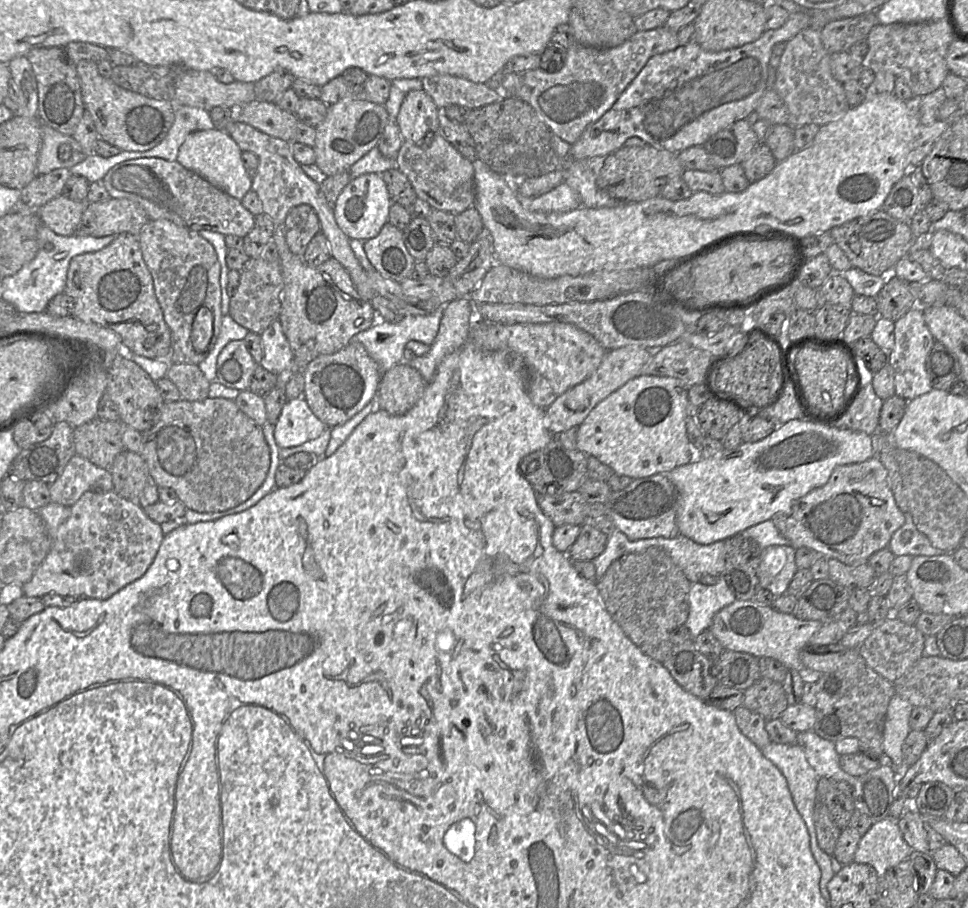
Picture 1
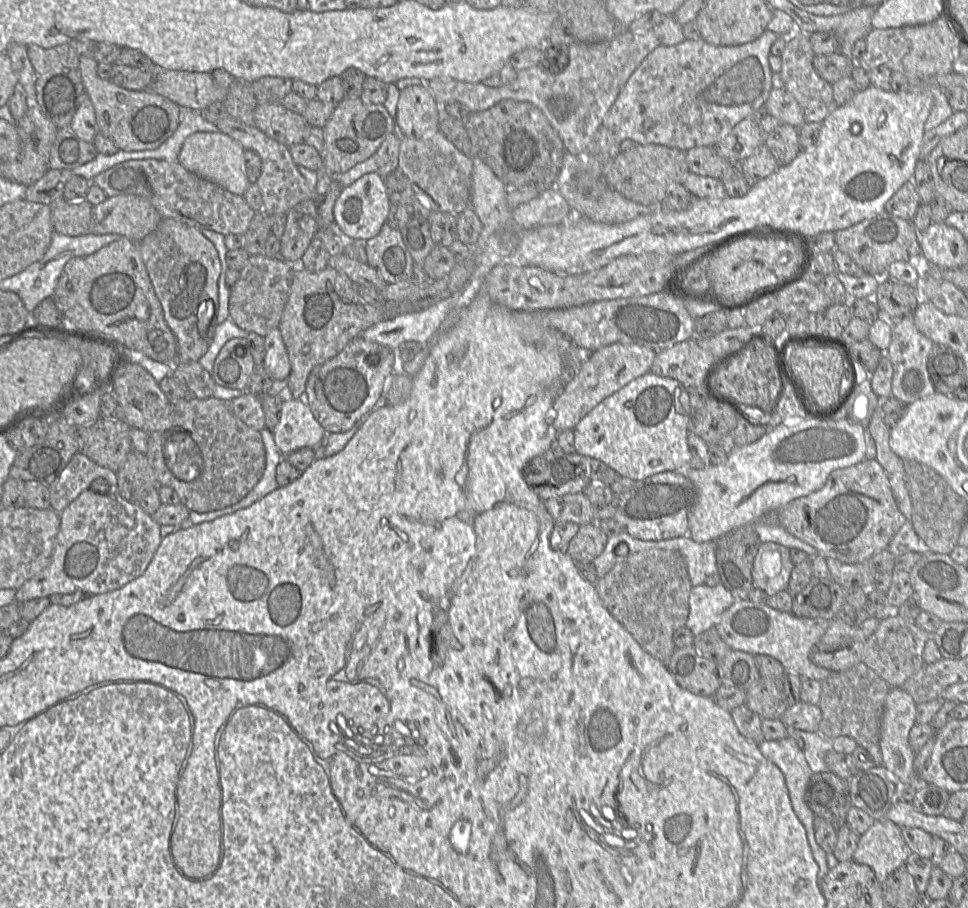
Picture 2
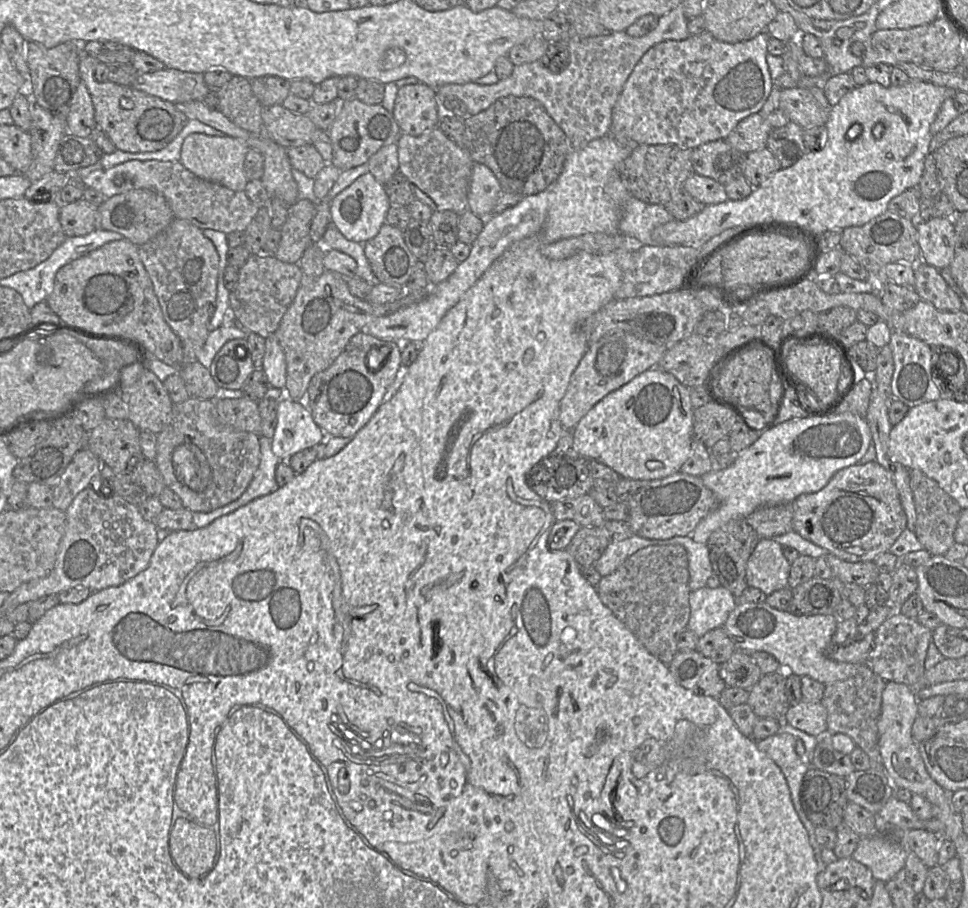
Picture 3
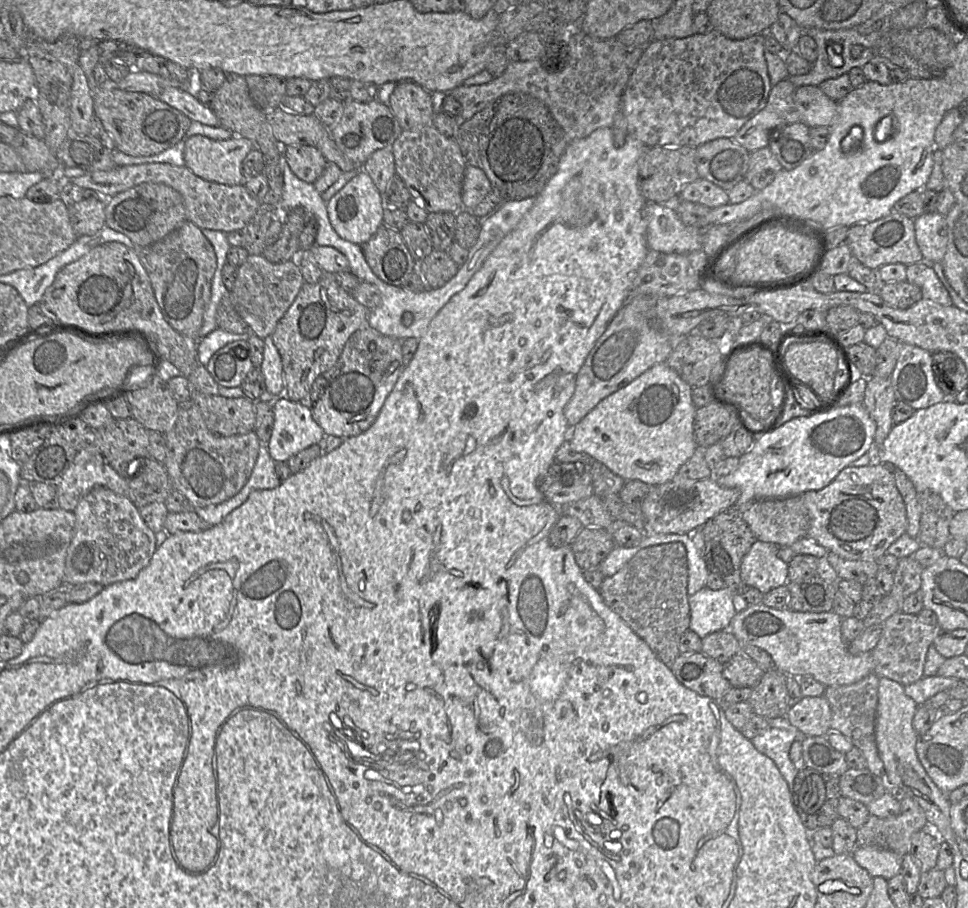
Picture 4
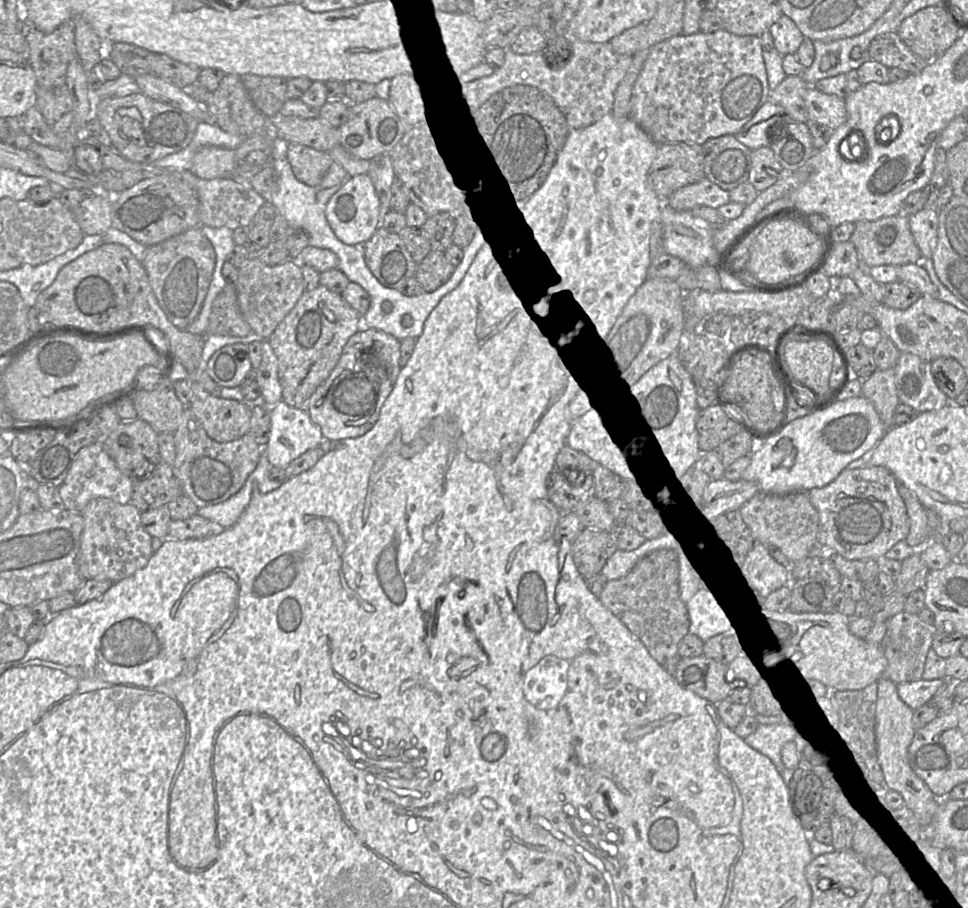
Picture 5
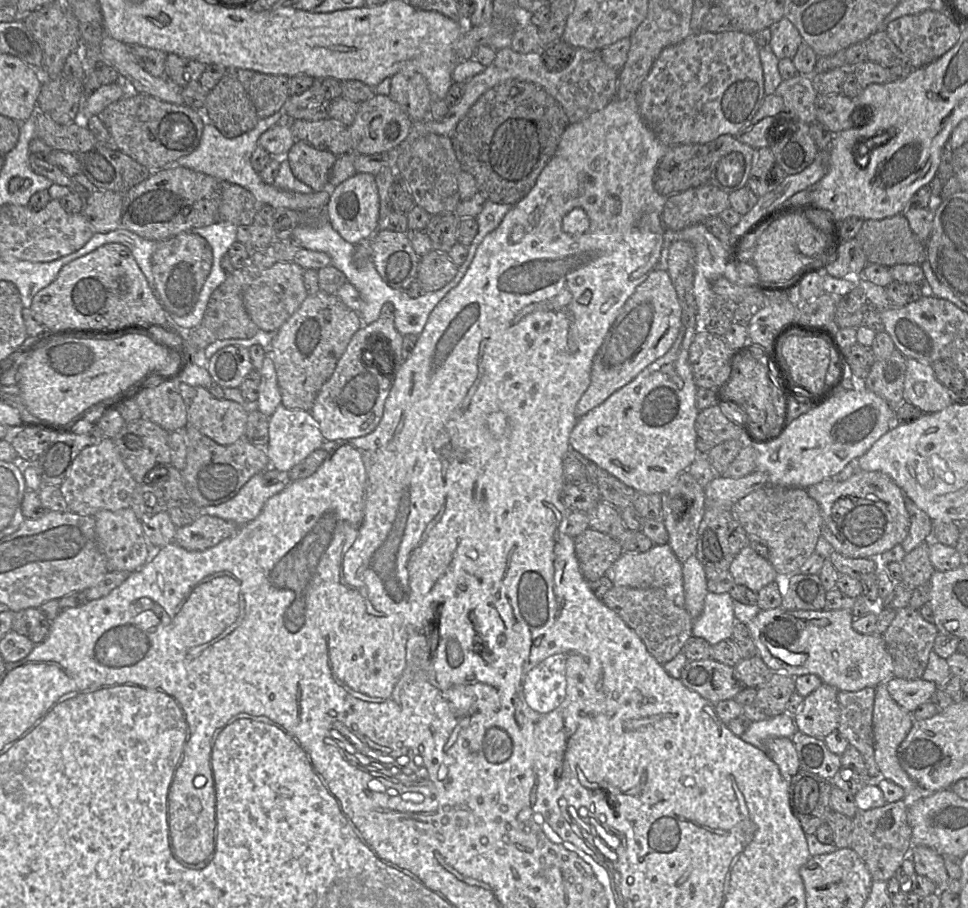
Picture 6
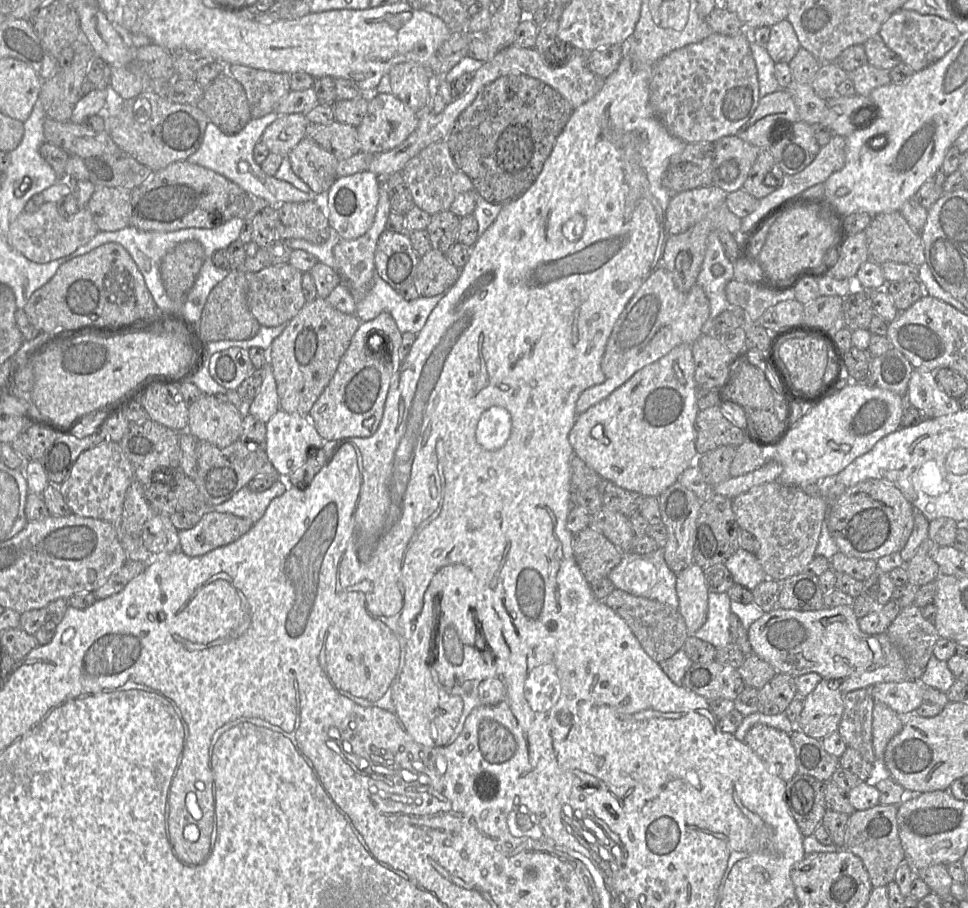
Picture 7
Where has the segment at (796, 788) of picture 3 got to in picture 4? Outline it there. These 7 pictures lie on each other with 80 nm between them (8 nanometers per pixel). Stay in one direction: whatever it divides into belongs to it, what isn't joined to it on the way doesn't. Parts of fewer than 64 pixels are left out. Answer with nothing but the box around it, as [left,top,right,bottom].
[750,727,799,792]

